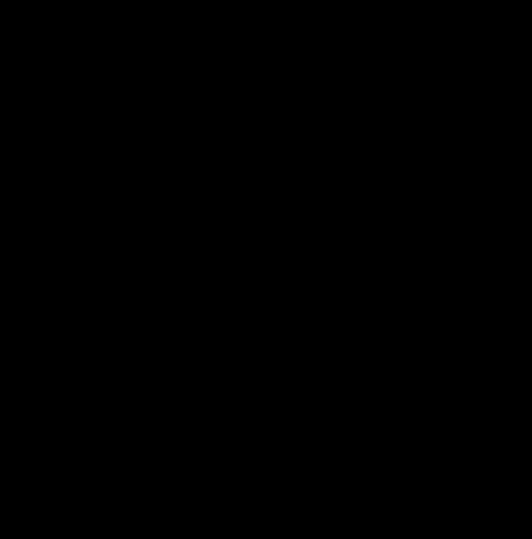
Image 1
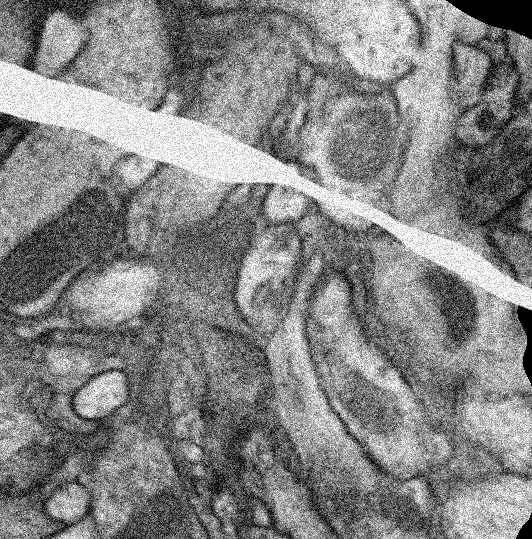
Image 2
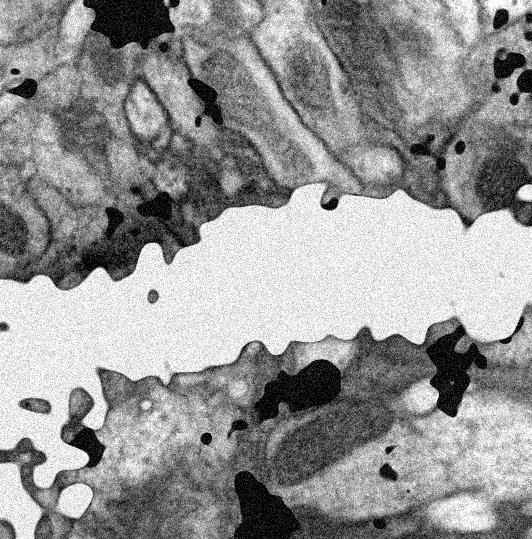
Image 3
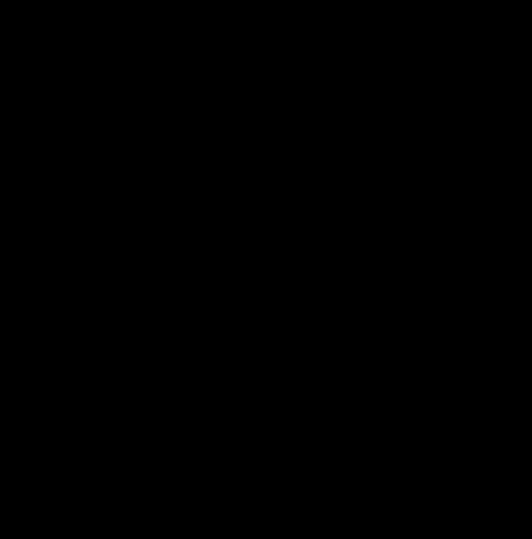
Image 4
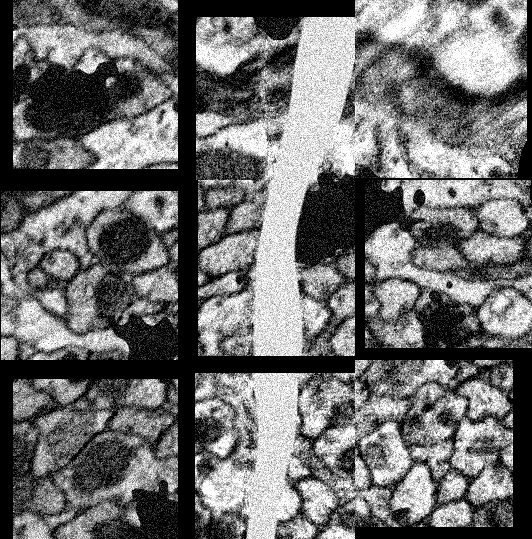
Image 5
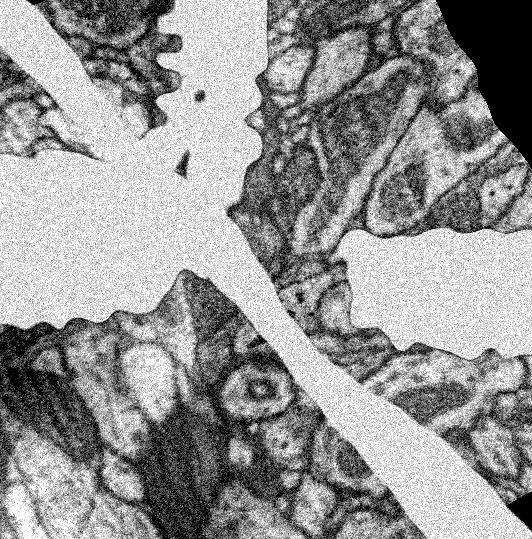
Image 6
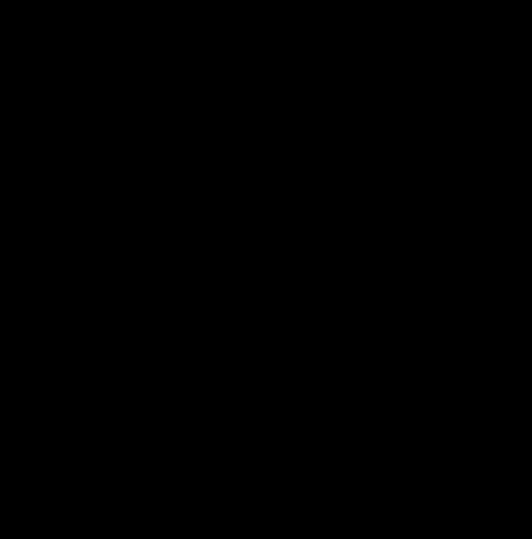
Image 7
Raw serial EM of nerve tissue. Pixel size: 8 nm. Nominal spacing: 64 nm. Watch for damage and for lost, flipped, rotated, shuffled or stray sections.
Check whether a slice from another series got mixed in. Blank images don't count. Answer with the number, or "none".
5

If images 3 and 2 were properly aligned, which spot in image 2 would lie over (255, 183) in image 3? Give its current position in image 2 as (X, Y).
(258, 426)

